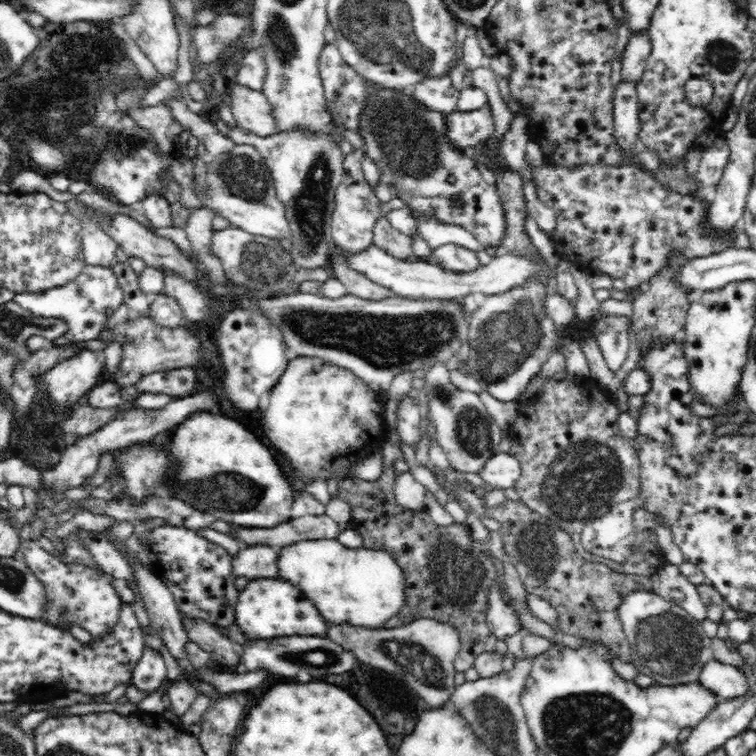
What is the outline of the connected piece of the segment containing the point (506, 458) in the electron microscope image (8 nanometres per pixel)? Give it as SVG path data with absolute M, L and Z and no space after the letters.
M508 453L494 454L484 468L479 471L479 475L486 484L494 489L506 490L516 486L520 480L521 466L519 459Z

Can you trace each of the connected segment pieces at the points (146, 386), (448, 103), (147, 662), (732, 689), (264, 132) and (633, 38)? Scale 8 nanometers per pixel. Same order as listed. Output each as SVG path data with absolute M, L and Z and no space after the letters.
M184 367L146 374L134 386L138 392L166 394L167 396L180 396L182 398L182 396L192 395L196 380L198 380L198 376L194 374L194 368Z
M448 74L439 77L426 77L409 90L409 96L430 110L444 115L457 110L460 91L454 89Z
M146 645L143 656L133 670L132 682L138 690L150 694L162 686L166 680L166 664L162 654Z
M710 659L703 666L696 681L714 695L718 695L720 700L744 696L752 686L750 679L738 667L716 659Z
M238 85L230 88L230 110L236 124L241 129L259 137L267 137L277 132L271 103L261 90L254 90Z
M647 30L632 32L623 53L621 80L638 84L645 72L646 62L651 52L651 42Z

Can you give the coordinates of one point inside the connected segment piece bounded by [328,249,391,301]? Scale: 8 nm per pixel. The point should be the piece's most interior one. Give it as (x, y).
(357, 284)

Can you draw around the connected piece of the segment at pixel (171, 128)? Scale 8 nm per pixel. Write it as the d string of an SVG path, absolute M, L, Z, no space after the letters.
M165 100L155 107L142 107L127 112L132 120L142 128L146 128L155 138L164 152L179 155L177 139L182 132L182 125L176 122Z

